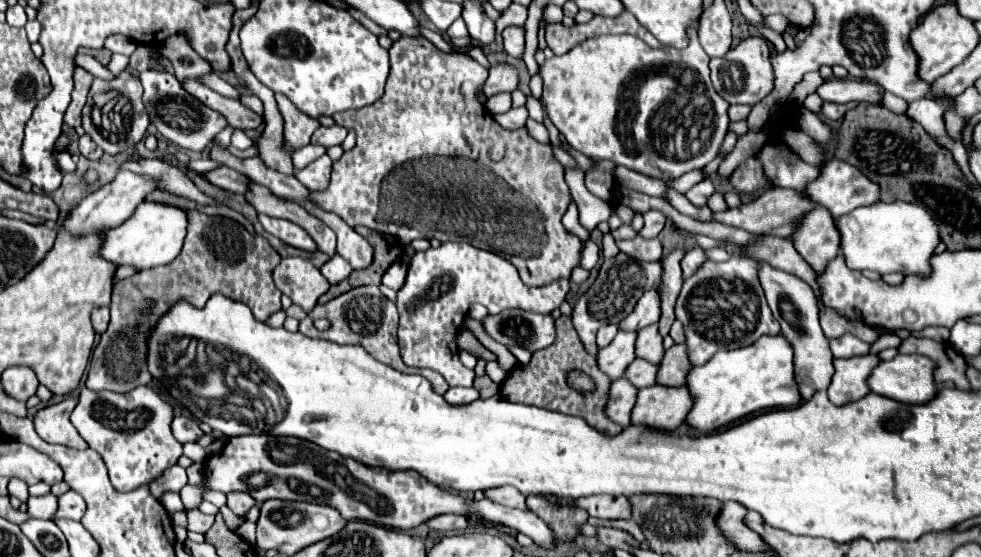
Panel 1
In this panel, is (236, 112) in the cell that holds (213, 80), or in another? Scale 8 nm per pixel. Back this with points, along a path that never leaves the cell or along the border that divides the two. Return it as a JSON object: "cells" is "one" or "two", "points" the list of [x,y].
{"cells":"two","points":[[200,81],[208,86],[208,88],[214,90],[214,92],[226,96],[226,98],[240,100]]}

